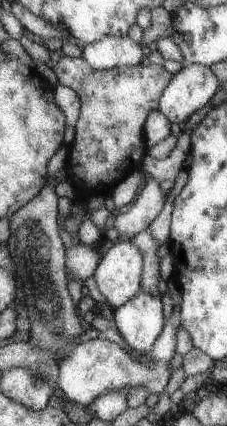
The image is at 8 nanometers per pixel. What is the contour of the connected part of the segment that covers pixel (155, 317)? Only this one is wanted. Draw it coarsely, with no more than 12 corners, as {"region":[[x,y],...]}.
{"region":[[140,291],[114,310],[128,353],[153,348],[167,318],[161,296]]}

